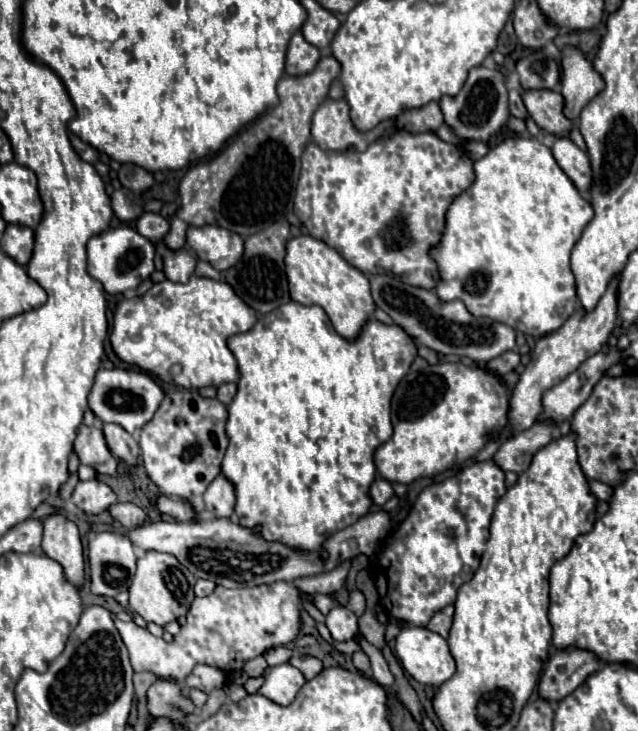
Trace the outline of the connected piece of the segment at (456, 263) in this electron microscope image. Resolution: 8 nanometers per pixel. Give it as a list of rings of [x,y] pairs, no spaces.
[[[507,137],[507,139],[503,139],[483,159],[475,161],[475,183],[467,191],[463,191],[459,197],[455,197],[455,201],[451,203],[451,209],[447,213],[447,229],[443,233],[443,239],[441,239],[439,247],[431,251],[433,259],[439,265],[439,275],[441,275],[441,281],[437,285],[439,299],[441,301],[461,299],[475,317],[489,317],[493,321],[505,323],[505,325],[509,325],[513,329],[519,329],[525,335],[533,335],[535,339],[559,329],[571,317],[571,313],[577,307],[577,287],[575,287],[575,275],[571,271],[571,251],[573,251],[577,239],[581,237],[581,231],[585,229],[585,225],[591,219],[593,219],[591,203],[581,197],[581,193],[577,191],[571,177],[555,161],[549,147],[545,147],[541,141],[537,141],[533,137],[531,139],[523,139],[523,137]]]

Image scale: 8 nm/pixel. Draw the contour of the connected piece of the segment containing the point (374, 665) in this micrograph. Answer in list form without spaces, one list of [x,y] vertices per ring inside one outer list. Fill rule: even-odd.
[[[359,641],[359,645],[363,647],[363,651],[367,653],[367,657],[371,659],[371,669],[373,669],[373,679],[383,685],[383,687],[393,687],[395,685],[395,677],[389,671],[389,665],[385,661],[385,657],[381,655],[381,651],[377,647],[373,647],[367,641]]]

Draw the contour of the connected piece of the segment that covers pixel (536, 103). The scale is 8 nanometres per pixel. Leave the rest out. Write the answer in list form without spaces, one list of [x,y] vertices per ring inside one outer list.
[[[555,89],[523,91],[523,101],[529,115],[543,131],[555,137],[569,137],[573,129],[573,121],[563,113],[565,99],[559,91]]]

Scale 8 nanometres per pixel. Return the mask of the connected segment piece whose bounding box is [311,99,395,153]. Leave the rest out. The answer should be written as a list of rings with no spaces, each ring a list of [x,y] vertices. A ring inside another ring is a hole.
[[[327,99],[313,115],[311,141],[323,151],[327,149],[327,151],[345,153],[351,147],[355,151],[365,151],[385,129],[389,129],[393,125],[395,125],[395,121],[387,121],[369,133],[359,133],[351,125],[345,99],[339,99],[339,101]]]

